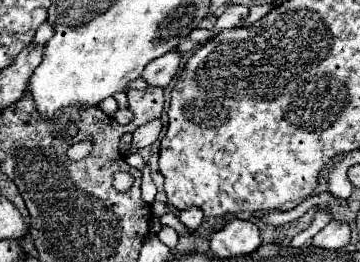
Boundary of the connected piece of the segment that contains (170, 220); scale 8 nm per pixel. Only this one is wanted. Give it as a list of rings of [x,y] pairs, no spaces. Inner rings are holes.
[[[169,213],[167,215],[163,215],[163,217],[160,218],[160,222],[162,225],[166,225],[169,227],[172,227],[175,229],[179,235],[189,235],[191,234],[190,230],[186,228],[179,220],[178,217],[176,217],[174,214]]]

